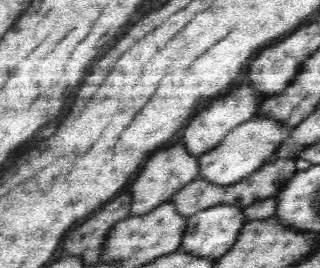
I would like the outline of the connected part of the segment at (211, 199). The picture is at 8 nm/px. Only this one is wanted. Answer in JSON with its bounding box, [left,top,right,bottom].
[169,158,298,217]

